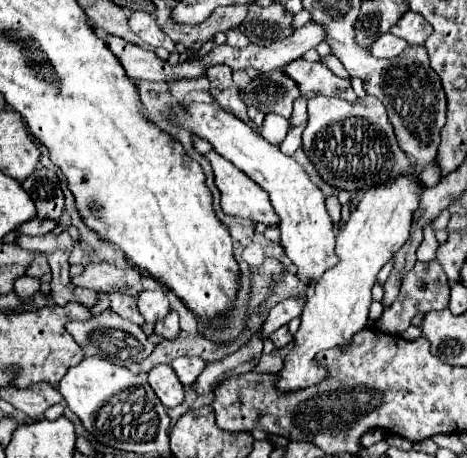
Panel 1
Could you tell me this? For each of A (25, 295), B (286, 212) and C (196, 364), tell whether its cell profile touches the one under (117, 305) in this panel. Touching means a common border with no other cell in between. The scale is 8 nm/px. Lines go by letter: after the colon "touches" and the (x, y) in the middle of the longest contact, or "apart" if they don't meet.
A: apart
B: apart
C: apart

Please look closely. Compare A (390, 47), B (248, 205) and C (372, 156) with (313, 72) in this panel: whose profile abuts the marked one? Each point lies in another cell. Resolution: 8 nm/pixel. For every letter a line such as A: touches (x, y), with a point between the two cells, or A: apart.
A: apart
B: apart
C: touches (336, 96)

